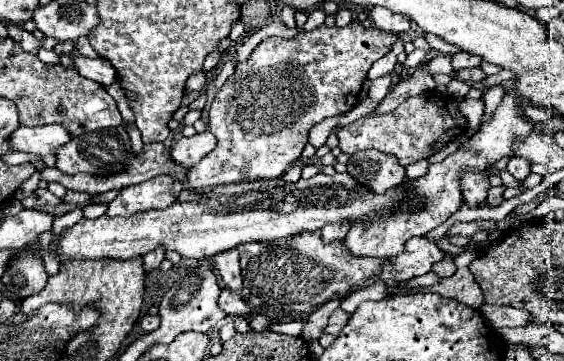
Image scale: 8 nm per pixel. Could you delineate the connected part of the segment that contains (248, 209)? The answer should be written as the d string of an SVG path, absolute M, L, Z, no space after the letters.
M318 173L312 179L300 179L298 183L284 183L282 179L270 179L270 181L248 181L248 183L234 183L234 185L218 185L212 191L206 191L198 203L174 203L166 209L150 209L144 213L136 213L128 219L124 217L108 217L102 215L98 219L80 219L74 227L64 231L56 241L56 253L60 255L60 263L68 259L134 259L140 255L146 255L148 251L164 245L166 251L174 249L182 257L194 257L194 259L206 259L210 255L228 251L232 247L238 247L240 243L248 241L274 241L274 239L286 239L300 231L316 231L322 229L328 223L348 219L352 223L364 219L372 211L390 213L392 205L398 203L404 193L404 185L390 189L386 195L376 195L370 189L362 187L354 177L348 173L336 173L332 177Z

